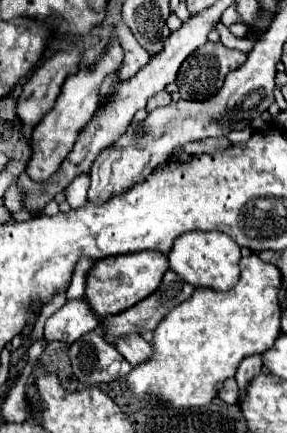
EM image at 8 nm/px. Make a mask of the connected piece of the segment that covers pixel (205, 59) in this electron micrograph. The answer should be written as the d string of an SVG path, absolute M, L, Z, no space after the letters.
M220 41L204 43L180 67L176 83L182 99L200 101L208 95L218 93L224 83L224 77L230 69L234 69L232 65L236 61L246 61L246 53L228 49Z

